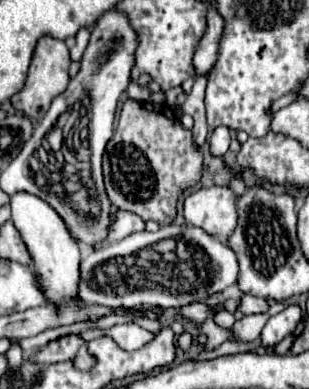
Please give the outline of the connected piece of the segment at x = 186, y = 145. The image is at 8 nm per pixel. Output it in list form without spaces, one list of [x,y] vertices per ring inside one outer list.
[[[137,100],[123,102],[119,124],[115,128],[113,138],[107,142],[107,150],[103,156],[105,188],[115,208],[133,212],[145,222],[155,220],[159,224],[171,224],[175,218],[175,204],[179,194],[183,194],[183,190],[187,190],[199,180],[201,166],[203,166],[203,152],[197,150],[197,146],[193,144],[191,130],[181,126],[179,118],[173,114],[173,110],[167,104],[137,102]]]

